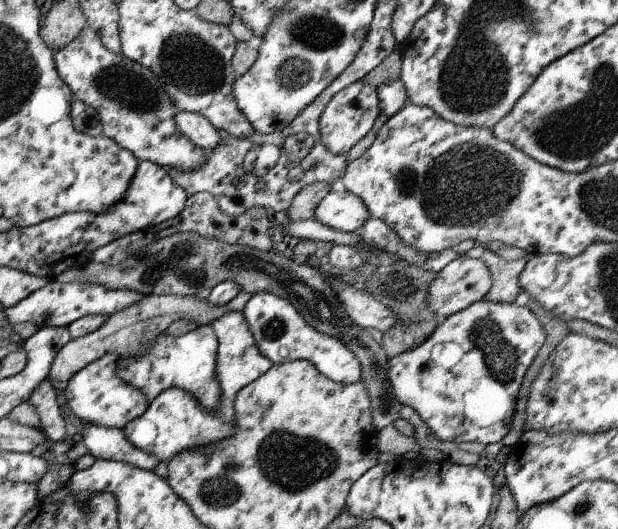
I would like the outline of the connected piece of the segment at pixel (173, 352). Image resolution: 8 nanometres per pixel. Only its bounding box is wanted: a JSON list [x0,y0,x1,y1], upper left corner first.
[118,325,220,414]

